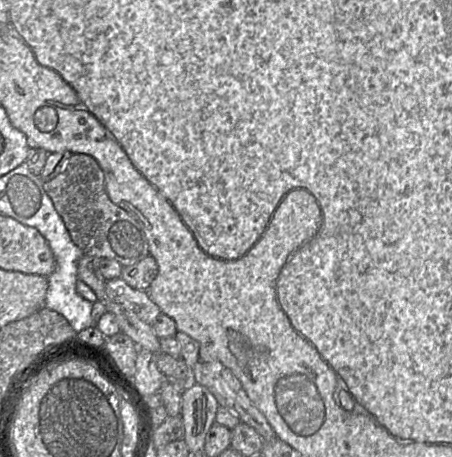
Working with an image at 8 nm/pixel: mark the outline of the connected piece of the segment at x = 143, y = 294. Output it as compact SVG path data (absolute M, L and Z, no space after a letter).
M121 278L107 280L106 293L111 300L134 313L147 324L152 325L162 313L146 291L132 288Z

